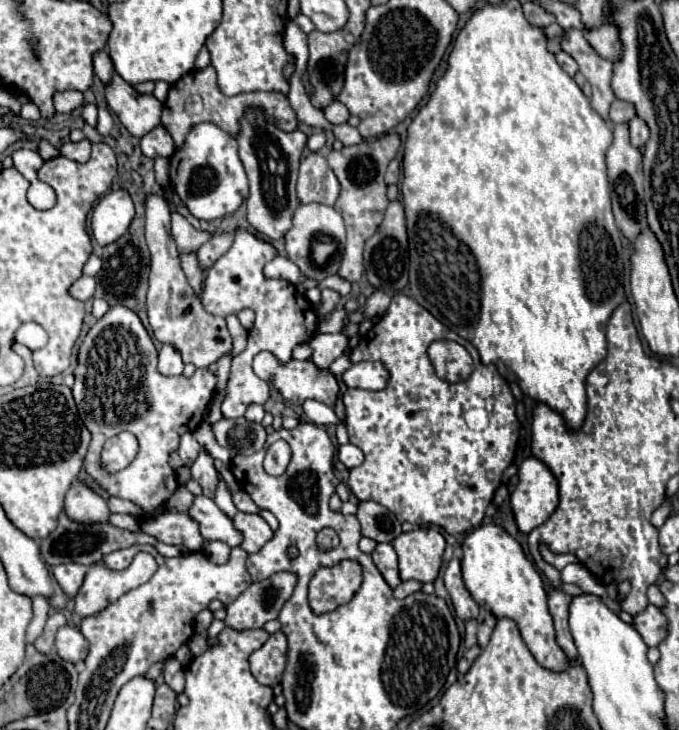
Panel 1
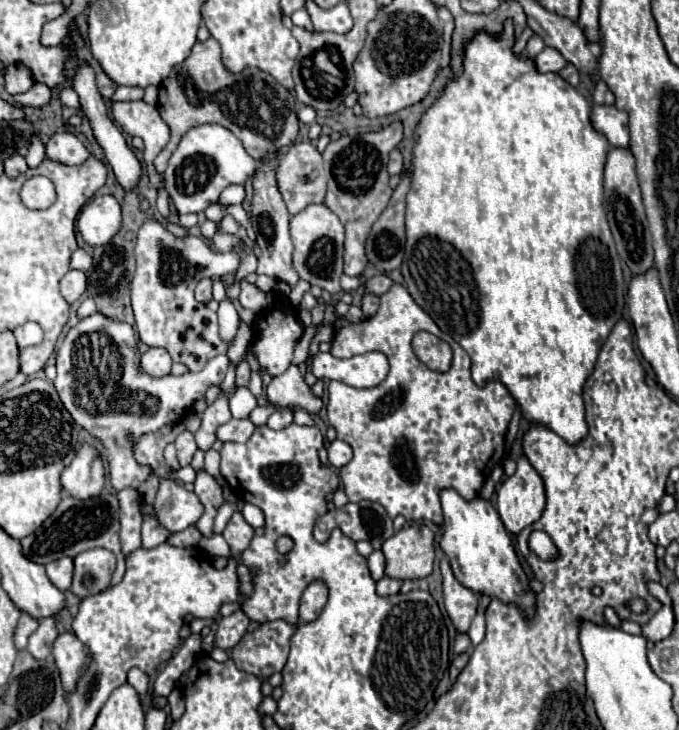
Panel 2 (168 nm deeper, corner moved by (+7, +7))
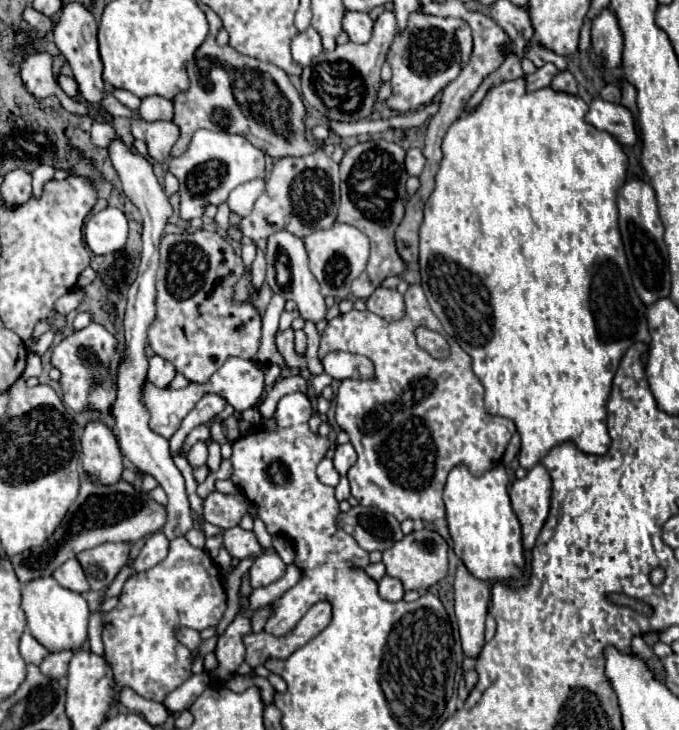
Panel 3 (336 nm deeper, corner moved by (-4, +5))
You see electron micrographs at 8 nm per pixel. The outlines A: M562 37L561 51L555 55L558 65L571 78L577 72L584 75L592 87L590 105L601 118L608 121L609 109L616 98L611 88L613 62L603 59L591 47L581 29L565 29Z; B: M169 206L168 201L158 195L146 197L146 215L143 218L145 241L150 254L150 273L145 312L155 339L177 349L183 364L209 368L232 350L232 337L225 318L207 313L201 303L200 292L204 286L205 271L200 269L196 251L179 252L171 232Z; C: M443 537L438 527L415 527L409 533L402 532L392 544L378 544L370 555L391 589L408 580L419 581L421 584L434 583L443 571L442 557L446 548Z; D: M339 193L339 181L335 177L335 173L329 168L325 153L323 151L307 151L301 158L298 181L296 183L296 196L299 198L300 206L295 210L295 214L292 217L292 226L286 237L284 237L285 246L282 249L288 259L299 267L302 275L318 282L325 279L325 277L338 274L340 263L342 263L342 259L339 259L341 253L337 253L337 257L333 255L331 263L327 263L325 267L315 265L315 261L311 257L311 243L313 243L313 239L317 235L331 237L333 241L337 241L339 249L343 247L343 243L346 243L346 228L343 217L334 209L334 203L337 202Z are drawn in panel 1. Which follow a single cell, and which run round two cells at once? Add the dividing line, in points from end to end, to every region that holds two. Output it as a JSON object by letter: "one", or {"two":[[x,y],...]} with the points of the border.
{"A":{"two":[[561,50],[575,62],[578,71]]},"B":{"two":[[180,253],[179,259],[185,278],[194,291],[199,294]]},"C":{"two":[[392,544],[391,546],[397,558],[398,576],[402,581]]},"D":{"two":[[300,204],[318,202],[333,206]]}}

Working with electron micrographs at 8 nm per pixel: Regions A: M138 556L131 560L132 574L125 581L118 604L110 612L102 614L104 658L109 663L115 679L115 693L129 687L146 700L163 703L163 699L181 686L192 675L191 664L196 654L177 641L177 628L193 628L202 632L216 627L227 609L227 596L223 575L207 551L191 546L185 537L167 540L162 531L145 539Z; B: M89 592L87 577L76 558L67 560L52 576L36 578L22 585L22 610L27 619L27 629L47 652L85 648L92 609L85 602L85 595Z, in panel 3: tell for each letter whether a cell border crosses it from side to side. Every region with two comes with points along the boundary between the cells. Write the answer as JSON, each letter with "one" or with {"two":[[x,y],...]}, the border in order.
{"A":{"two":[[170,540],[167,553],[161,561],[149,569],[139,571],[131,577]]},"B":{"two":[[51,576],[64,587],[85,594]]}}

